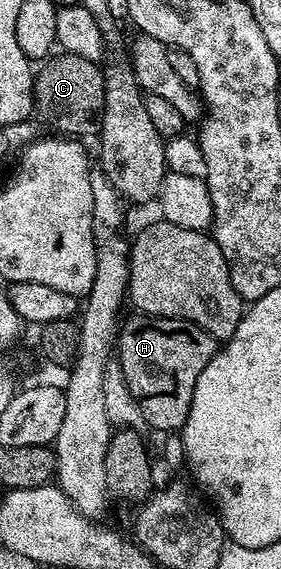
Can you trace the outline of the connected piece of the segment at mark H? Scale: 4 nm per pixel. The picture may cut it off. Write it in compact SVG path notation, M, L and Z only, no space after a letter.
M132 314L119 329L118 352L119 348L118 361L125 372L126 386L143 402L140 408L145 425L157 428L160 434L179 433L190 414L198 374L206 370L206 362L218 351L217 341L196 324L185 326L179 320L163 318L153 322L143 314Z

